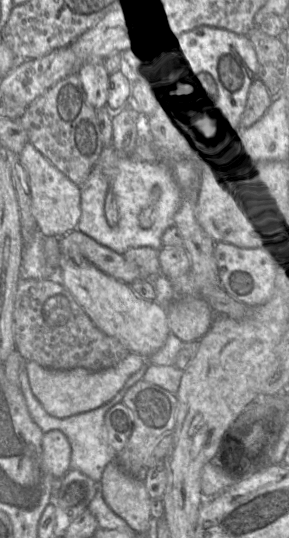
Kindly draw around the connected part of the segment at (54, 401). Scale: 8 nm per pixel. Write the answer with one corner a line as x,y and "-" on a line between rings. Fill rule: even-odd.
130,352
118,365
100,371
85,368
55,370
45,368
34,361
27,361
26,370
32,392
44,410
55,418
64,419
97,409
110,401
126,381
145,364
145,360
143,356

